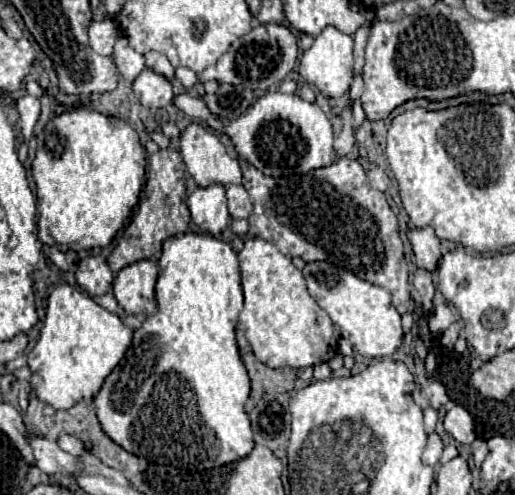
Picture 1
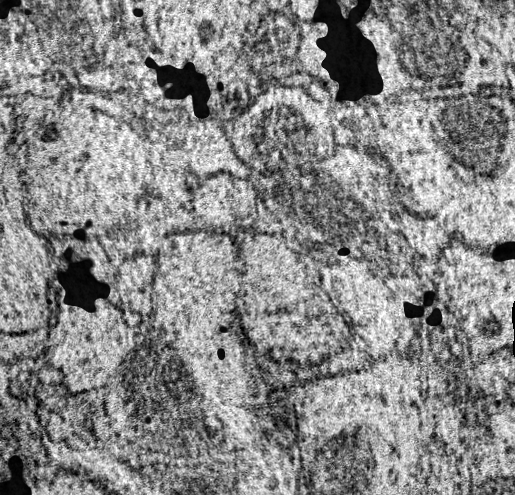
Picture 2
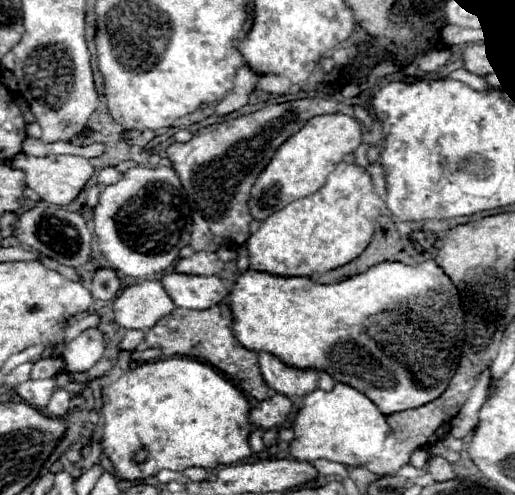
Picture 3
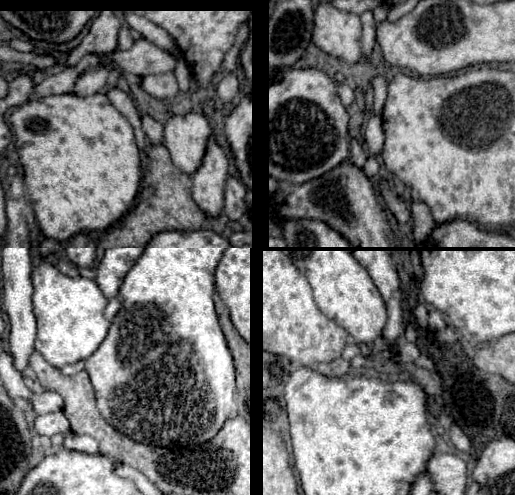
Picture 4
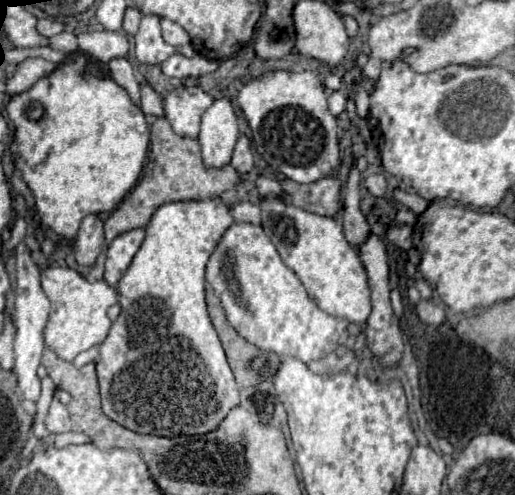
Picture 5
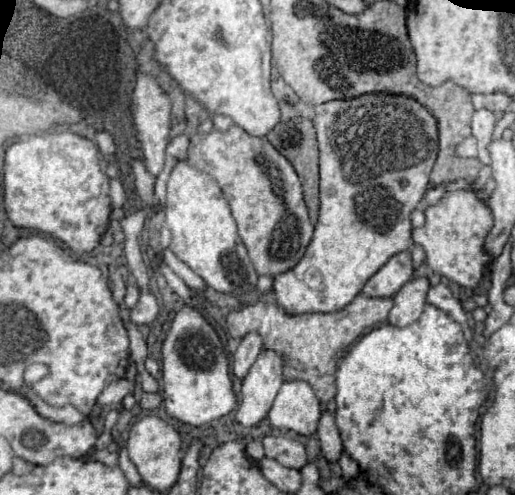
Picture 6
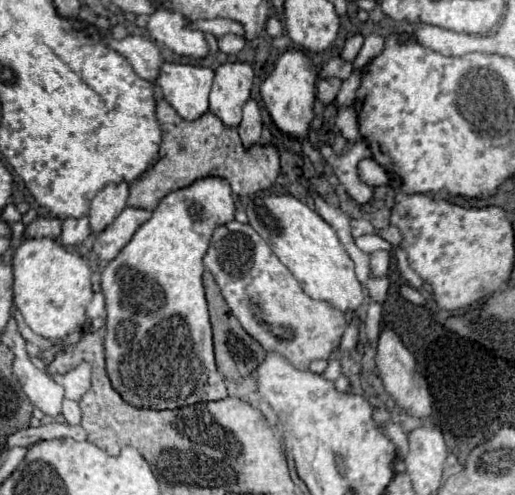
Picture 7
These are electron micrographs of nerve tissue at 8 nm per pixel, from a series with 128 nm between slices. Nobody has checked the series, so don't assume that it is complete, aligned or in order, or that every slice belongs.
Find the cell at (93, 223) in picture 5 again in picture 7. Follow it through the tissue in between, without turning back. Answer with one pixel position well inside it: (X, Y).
(105, 210)

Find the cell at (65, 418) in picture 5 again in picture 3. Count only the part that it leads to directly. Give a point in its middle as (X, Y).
(440, 466)

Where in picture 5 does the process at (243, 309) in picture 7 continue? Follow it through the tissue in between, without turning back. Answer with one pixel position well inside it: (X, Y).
(264, 302)

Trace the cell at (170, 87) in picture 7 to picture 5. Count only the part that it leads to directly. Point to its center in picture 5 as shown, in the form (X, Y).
(184, 106)

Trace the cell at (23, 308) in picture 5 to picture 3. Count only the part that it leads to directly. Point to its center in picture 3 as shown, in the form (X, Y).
(270, 475)

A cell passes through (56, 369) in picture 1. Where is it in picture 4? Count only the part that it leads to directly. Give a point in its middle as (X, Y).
(69, 313)

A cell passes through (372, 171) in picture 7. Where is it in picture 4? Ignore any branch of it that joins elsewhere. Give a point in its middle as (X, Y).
(398, 208)

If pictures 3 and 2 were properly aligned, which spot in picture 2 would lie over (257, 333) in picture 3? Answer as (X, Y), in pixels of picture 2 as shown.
(173, 252)

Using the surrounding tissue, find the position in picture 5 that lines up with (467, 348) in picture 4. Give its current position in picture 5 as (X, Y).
(456, 327)

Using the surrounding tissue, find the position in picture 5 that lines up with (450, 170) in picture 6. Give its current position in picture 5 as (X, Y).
(86, 366)

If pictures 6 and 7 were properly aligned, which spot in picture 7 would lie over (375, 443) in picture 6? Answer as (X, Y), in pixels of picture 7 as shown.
(99, 83)

